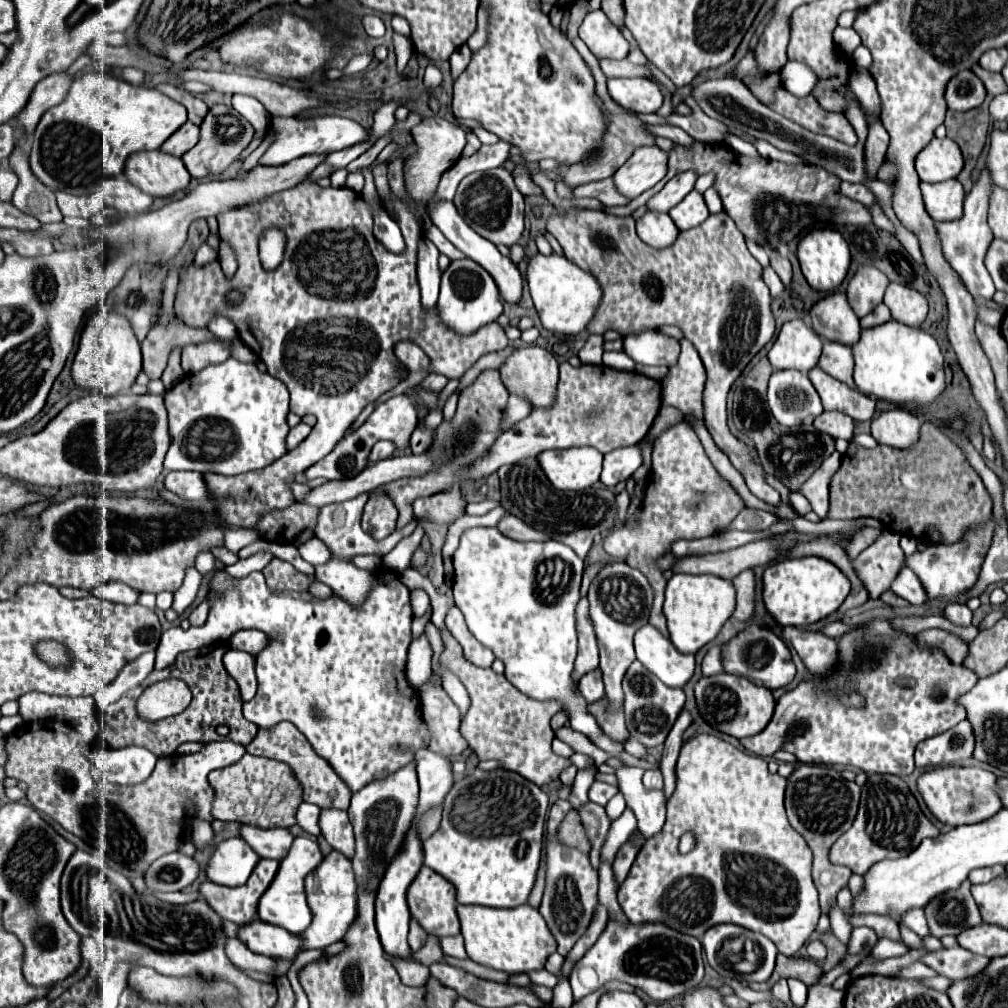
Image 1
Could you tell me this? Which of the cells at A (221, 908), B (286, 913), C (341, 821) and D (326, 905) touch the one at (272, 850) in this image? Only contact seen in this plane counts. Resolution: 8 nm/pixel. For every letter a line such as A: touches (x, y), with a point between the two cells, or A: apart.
A: touches (271, 858)
B: touches (288, 850)
C: apart
D: apart

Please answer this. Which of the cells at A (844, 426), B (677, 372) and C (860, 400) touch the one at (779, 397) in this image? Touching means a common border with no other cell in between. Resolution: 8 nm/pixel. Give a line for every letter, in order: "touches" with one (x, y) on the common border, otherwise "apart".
A: touches (816, 417)
B: apart
C: touches (816, 391)

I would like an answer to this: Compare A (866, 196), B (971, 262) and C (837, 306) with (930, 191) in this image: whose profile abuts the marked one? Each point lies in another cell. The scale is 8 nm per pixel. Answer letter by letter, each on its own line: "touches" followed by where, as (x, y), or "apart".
A: apart
B: touches (959, 217)
C: apart

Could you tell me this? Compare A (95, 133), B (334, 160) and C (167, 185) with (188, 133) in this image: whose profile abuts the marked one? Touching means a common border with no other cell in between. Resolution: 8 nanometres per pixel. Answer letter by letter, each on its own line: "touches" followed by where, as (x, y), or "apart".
A: touches (172, 134)
B: apart
C: touches (169, 153)

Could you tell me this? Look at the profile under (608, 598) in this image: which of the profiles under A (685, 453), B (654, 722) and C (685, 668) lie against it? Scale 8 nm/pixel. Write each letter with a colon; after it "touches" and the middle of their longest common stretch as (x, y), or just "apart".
A: touches (646, 577)
B: touches (622, 680)
C: touches (634, 636)

